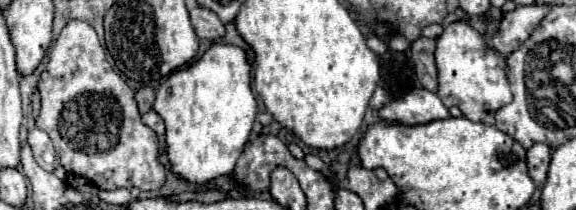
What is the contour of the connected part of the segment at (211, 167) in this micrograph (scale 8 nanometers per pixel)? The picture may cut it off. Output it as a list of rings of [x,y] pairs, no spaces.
[[[211,45],[199,61],[171,73],[159,85],[153,109],[165,121],[167,157],[175,175],[189,183],[231,175],[257,119],[247,53],[235,45]]]

